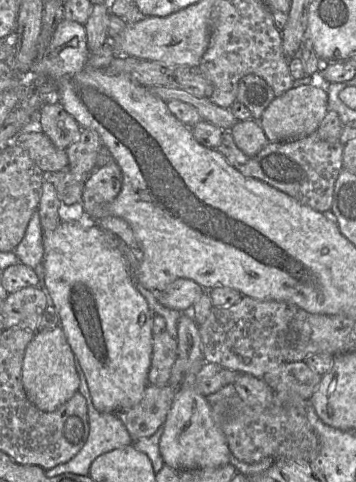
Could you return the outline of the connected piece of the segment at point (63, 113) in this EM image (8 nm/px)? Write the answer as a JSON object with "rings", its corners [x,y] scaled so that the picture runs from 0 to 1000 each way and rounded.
{"rings":[[[135,210],[115,222],[110,268],[174,311],[185,311],[228,278],[225,259],[163,210]]]}

